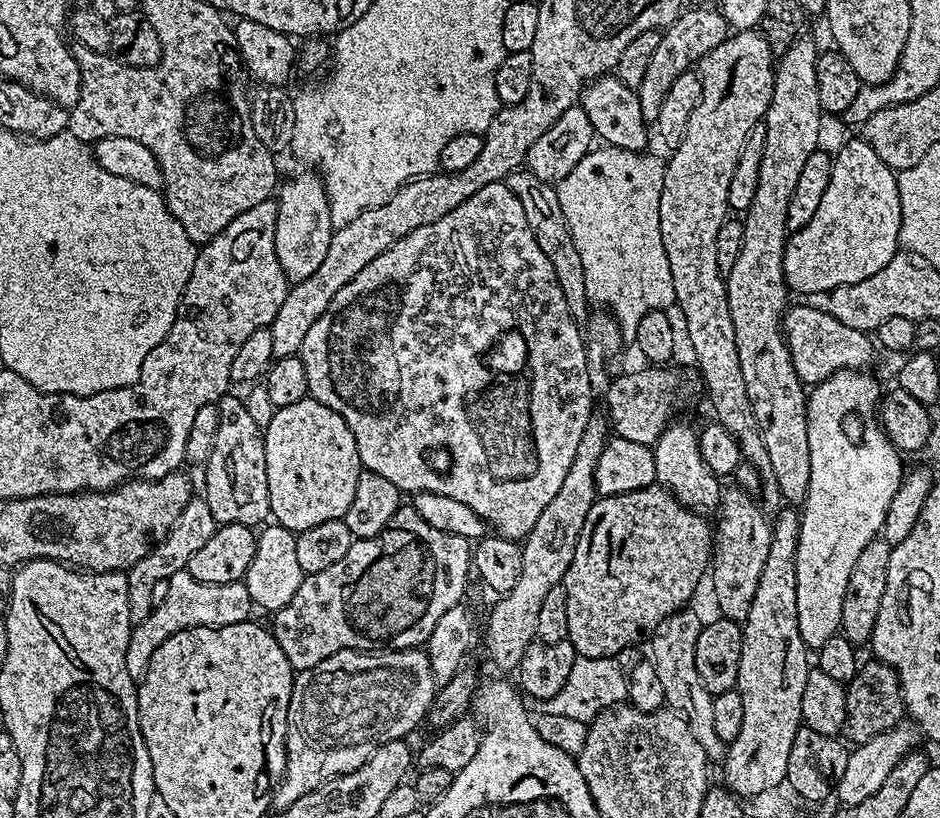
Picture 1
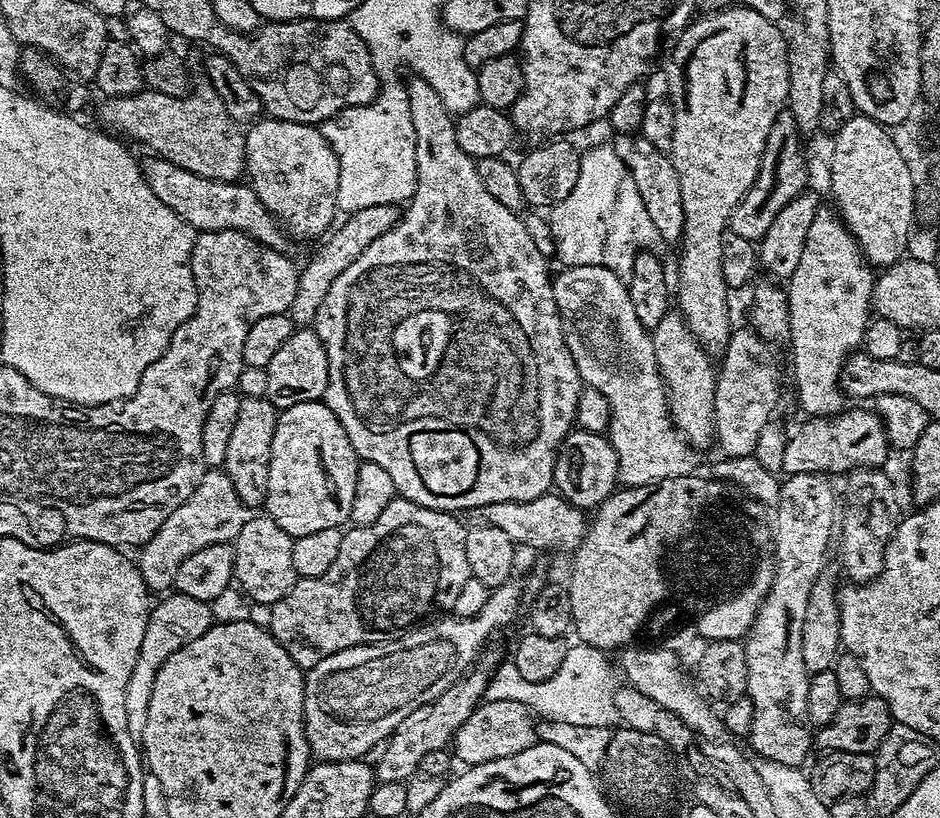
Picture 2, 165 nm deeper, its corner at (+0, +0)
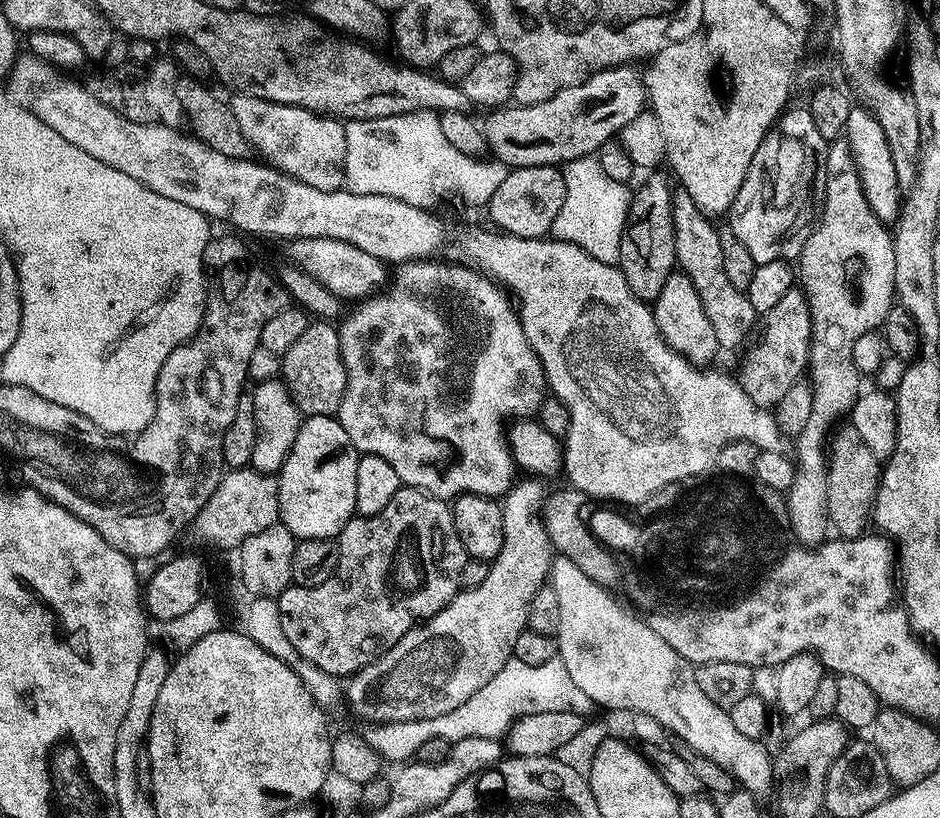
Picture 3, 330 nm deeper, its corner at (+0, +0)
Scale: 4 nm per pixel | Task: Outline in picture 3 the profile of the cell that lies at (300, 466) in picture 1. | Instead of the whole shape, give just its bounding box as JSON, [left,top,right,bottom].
[278,416,358,541]

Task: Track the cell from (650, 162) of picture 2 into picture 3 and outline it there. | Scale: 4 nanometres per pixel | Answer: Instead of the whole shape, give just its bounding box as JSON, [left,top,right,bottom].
[672,190,758,352]

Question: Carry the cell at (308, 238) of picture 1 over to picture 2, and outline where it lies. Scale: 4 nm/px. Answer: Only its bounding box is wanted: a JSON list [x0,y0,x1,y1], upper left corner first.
[244,118,340,237]

